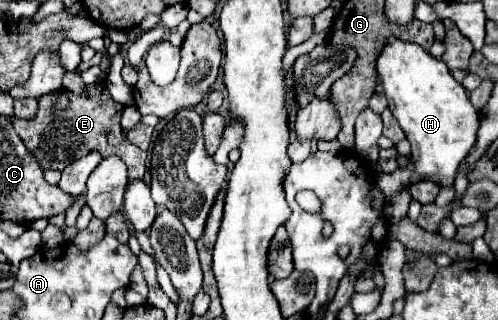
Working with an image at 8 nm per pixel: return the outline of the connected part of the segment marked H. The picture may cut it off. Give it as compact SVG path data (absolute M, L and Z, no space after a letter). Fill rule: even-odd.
M391 39L377 59L379 81L385 89L389 109L411 143L409 169L421 179L449 187L455 181L461 161L471 153L481 113L471 105L469 91L453 79L447 65L429 55L423 47Z

